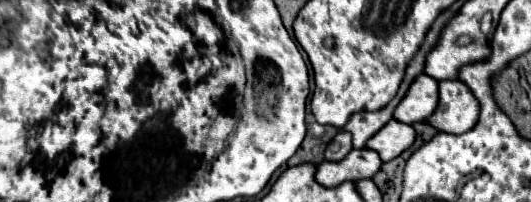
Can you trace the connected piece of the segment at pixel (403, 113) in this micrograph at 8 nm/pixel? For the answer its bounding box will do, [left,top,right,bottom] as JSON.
[395,73,439,123]

